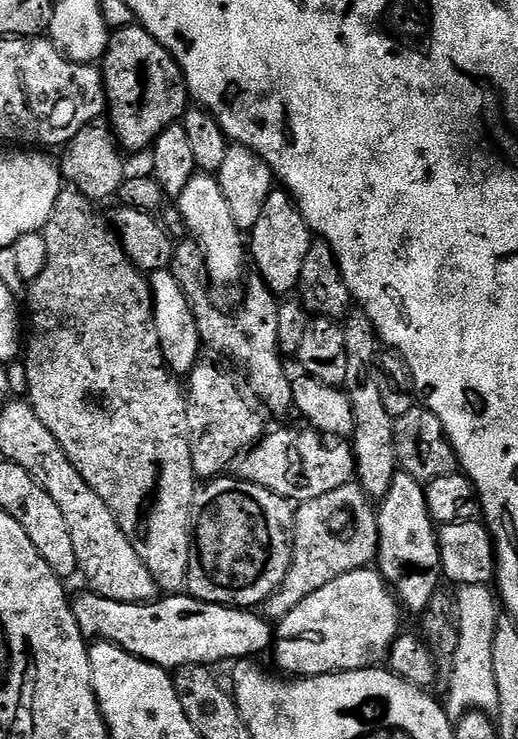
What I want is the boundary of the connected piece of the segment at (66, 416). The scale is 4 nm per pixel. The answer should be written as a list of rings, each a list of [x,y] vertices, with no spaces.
[[[64,186],[58,194],[58,202],[54,202],[54,210],[50,218],[44,223],[42,234],[46,238],[46,268],[42,270],[42,274],[38,274],[38,278],[34,278],[27,285],[26,347],[22,352],[26,378],[29,380],[26,400],[32,405],[34,414],[38,414],[42,426],[46,426],[50,434],[54,434],[58,446],[62,446],[62,450],[70,458],[74,470],[78,470],[78,474],[82,474],[90,490],[94,490],[94,494],[98,494],[98,498],[102,498],[102,502],[110,506],[122,534],[126,534],[130,546],[134,546],[137,561],[148,567],[148,572],[152,575],[153,582],[161,588],[161,593],[176,594],[188,583],[188,559],[192,541],[192,499],[196,497],[198,491],[198,477],[192,469],[192,441],[188,426],[186,392],[181,381],[168,368],[160,348],[149,277],[125,254],[109,217],[103,216],[96,208],[99,207],[89,196],[83,196],[74,187]]]

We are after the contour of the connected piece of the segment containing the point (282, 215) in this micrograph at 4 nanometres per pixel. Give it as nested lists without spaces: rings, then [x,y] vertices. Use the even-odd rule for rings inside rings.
[[[273,190],[262,206],[262,215],[250,229],[250,260],[256,263],[259,279],[265,286],[284,298],[295,293],[302,278],[302,261],[306,259],[306,250],[310,250],[314,233],[302,218],[300,207],[284,190]]]

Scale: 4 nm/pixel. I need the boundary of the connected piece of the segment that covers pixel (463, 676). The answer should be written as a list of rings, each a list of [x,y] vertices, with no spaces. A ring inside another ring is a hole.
[[[487,585],[462,586],[457,589],[455,595],[457,628],[459,630],[458,654],[455,655],[455,662],[452,666],[452,678],[449,681],[450,698],[445,701],[445,712],[449,720],[455,722],[467,712],[481,711],[485,714],[495,713],[498,706],[497,678],[493,670],[493,640],[496,624],[500,619],[500,613],[496,610],[498,602],[495,593]]]

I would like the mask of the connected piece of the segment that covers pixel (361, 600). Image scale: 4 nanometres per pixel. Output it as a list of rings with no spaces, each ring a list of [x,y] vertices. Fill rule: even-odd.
[[[367,567],[342,574],[342,578],[334,578],[334,582],[326,582],[322,590],[314,590],[310,598],[294,606],[294,610],[290,610],[290,614],[286,614],[286,618],[275,625],[276,664],[284,671],[281,673],[296,678],[328,676],[331,672],[357,672],[379,665],[402,631],[400,612],[402,613],[401,605],[379,571]]]

